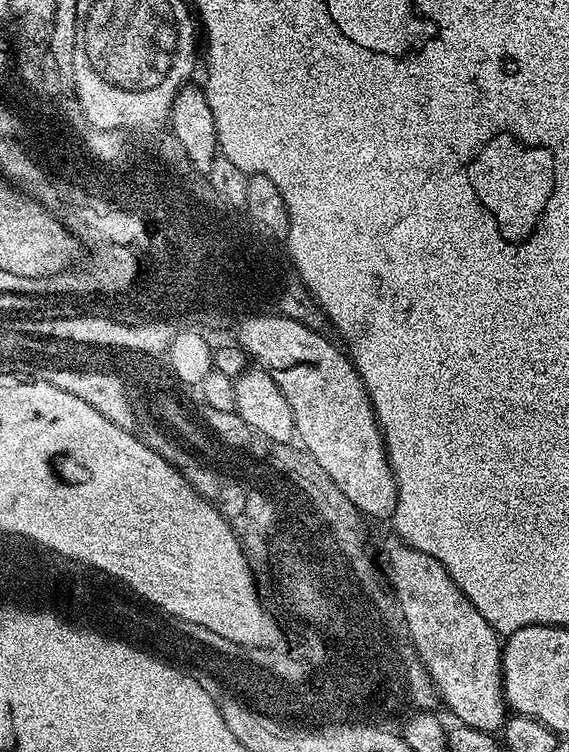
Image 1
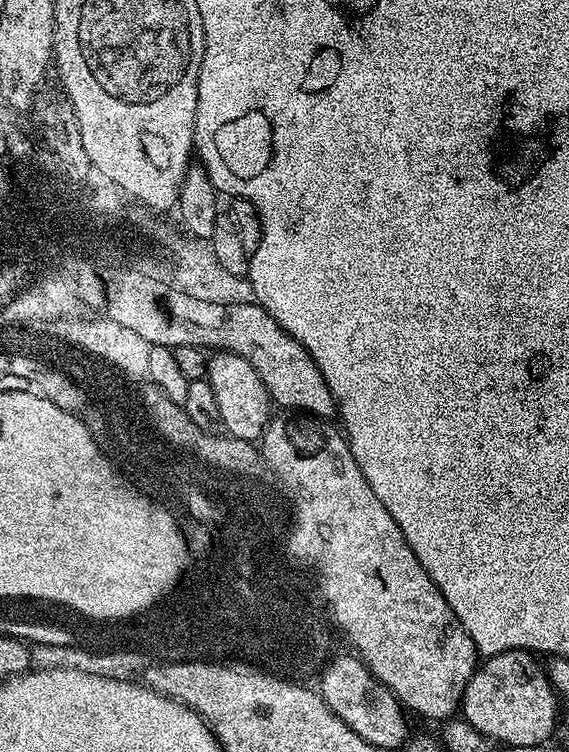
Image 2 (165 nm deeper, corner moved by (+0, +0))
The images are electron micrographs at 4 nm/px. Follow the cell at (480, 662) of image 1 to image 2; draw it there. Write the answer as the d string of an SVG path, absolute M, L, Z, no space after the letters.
M276 414L268 421L264 431L268 436L269 460L272 460L273 467L276 467L277 472L284 476L285 483L288 483L288 487L293 488L293 495L296 495L296 526L295 531L291 532L292 544L288 544L288 548L292 548L292 556L296 556L296 560L300 560L300 564L308 564L308 568L315 570L315 587L321 597L325 596L328 599L328 612L332 615L333 622L344 631L345 638L356 647L355 655L363 660L364 665L400 699L401 704L409 713L418 712L430 720L443 722L455 713L452 712L455 708L457 711L461 707L466 682L470 682L470 678L478 667L476 647L470 634L466 634L466 630L460 625L460 619L456 617L454 610L450 610L446 598L442 598L438 586L434 586L430 574L426 574L426 570L422 570L422 562L418 562L414 550L410 550L398 522L394 522L394 518L390 518L390 510L386 510L386 506L382 506L382 498L378 498L378 494L374 494L374 490L370 490L370 482L366 482L358 462L354 462L354 454L348 448L348 441L343 431L332 423L331 419L307 414Z

